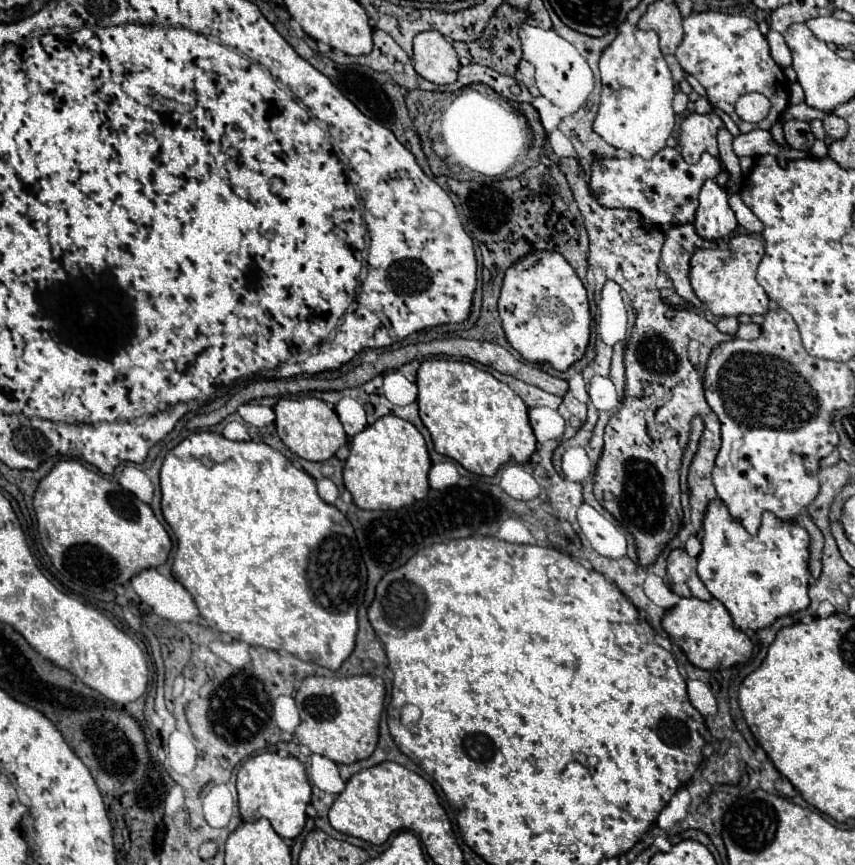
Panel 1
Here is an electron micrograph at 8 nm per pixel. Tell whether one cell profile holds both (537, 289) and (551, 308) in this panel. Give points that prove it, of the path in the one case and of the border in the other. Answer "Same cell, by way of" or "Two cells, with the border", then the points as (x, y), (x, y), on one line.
Same cell, by way of (540, 302)

